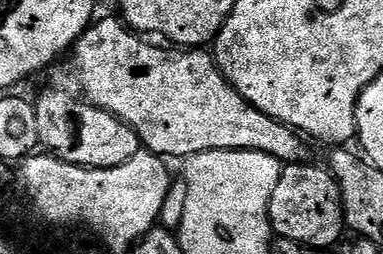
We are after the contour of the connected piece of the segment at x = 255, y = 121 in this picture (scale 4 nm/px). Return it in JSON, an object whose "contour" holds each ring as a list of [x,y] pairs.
{"contour":[[[117,17],[95,21],[74,43],[74,74],[82,85],[81,93],[92,106],[117,116],[138,133],[138,141],[151,154],[167,159],[189,159],[192,154],[213,150],[259,150],[283,164],[302,164],[310,154],[307,139],[297,130],[264,116],[264,112],[248,104],[226,82],[213,57],[202,48],[167,48],[153,46],[153,41],[133,31]]]}

